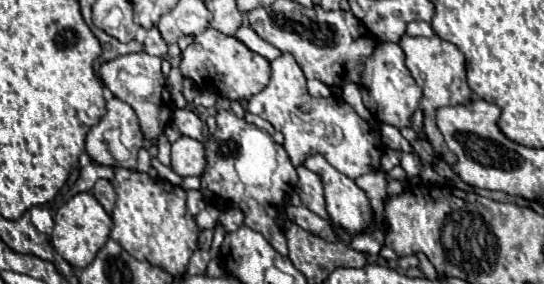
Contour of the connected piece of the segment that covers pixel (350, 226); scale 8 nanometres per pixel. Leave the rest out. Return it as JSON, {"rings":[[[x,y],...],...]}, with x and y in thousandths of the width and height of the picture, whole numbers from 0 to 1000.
{"rings":[[[574,546],[559,581],[592,623],[607,778],[640,820],[665,820],[688,771],[676,687],[643,623],[592,560],[592,546]]]}

